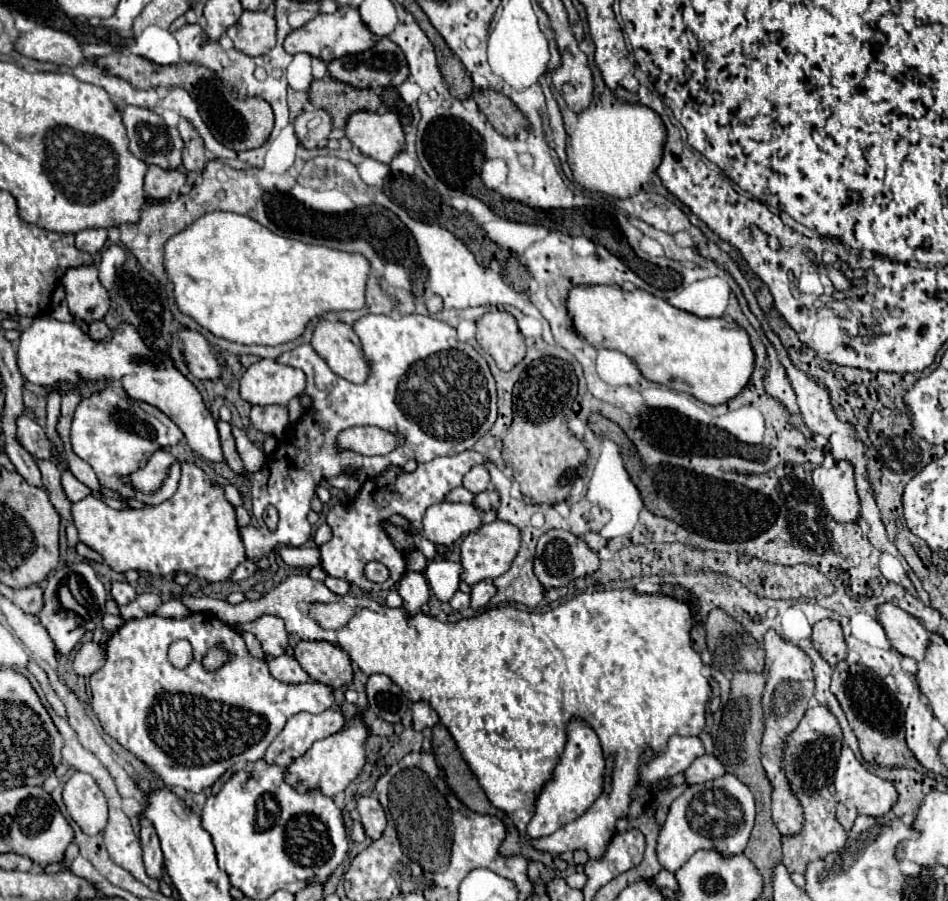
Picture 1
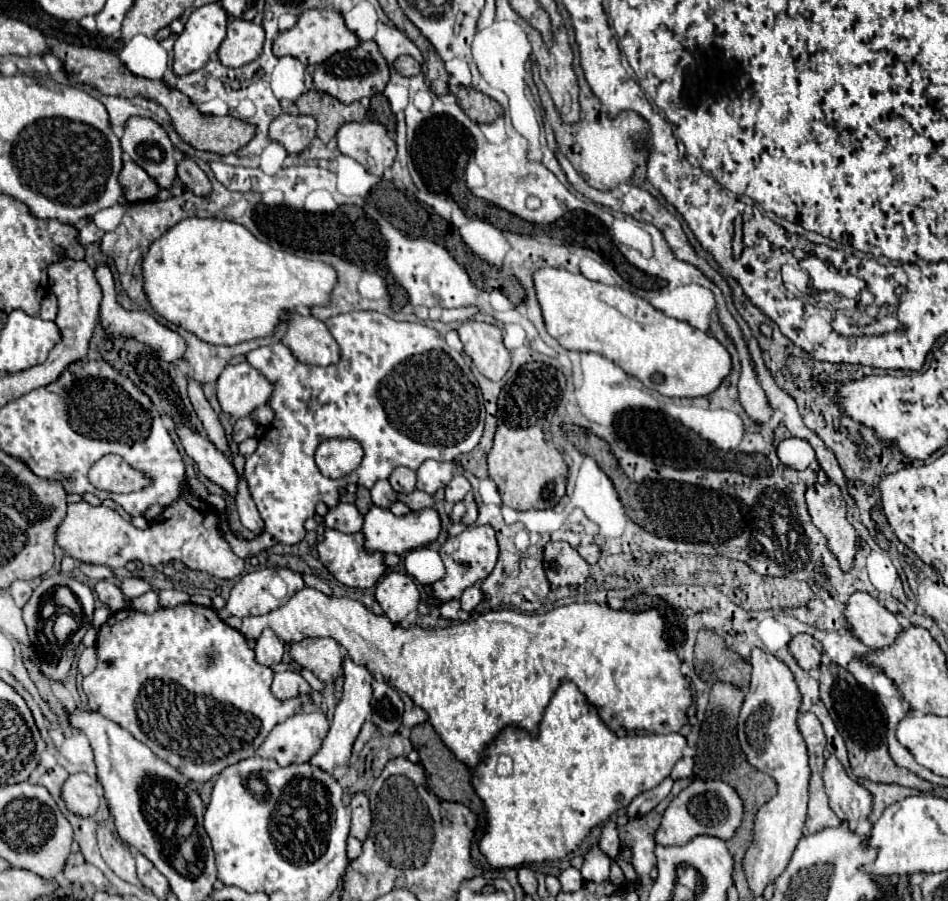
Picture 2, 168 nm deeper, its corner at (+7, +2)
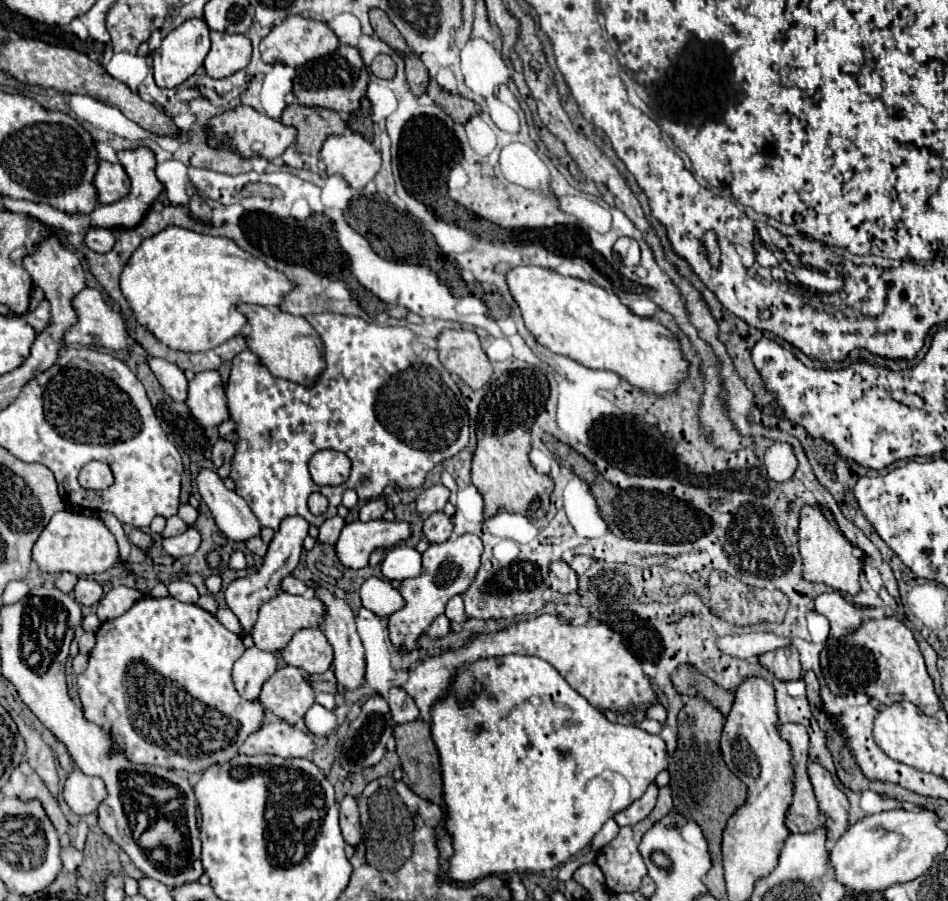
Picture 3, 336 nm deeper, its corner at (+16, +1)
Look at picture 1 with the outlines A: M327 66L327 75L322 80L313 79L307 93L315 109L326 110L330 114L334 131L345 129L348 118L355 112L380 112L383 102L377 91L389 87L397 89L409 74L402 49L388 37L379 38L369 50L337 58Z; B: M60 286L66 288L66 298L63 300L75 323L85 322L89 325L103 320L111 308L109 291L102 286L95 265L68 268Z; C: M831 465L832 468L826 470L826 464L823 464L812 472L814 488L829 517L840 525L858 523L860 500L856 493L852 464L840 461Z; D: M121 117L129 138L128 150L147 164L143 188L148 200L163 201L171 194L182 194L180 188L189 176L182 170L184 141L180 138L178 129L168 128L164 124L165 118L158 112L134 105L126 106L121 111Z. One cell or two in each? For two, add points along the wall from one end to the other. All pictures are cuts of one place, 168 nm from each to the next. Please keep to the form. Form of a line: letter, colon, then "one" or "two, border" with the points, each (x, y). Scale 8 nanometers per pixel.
A: two, border (327, 75), (343, 83), (348, 83), (353, 87), (370, 87), (377, 90)
B: one
C: one
D: two, border (147, 165), (159, 165), (167, 170), (181, 169)

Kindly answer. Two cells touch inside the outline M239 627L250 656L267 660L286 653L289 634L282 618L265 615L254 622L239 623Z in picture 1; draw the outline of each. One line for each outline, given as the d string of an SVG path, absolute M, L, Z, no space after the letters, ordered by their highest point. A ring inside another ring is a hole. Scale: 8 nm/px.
M265 615L254 622L239 623L243 632L254 634L267 657L280 657L288 648L289 634L282 618Z
M243 632L241 635L244 637L250 656L256 659L267 660L267 654L262 650L260 641L258 641L254 634L251 634L250 632Z

